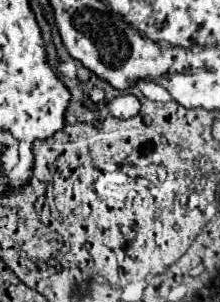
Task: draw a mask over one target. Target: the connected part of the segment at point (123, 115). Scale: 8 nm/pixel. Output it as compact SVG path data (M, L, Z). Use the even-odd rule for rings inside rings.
M121 95L113 99L111 103L107 103L107 109L111 115L119 119L129 119L139 113L139 99L135 95Z

